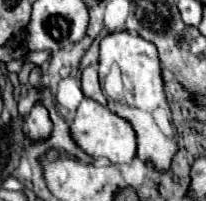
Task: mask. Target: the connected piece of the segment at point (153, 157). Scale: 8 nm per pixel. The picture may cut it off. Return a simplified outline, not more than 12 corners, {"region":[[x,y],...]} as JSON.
{"region":[[137,34],[101,40],[101,80],[121,68],[137,158],[167,172],[179,146],[157,48]]}

